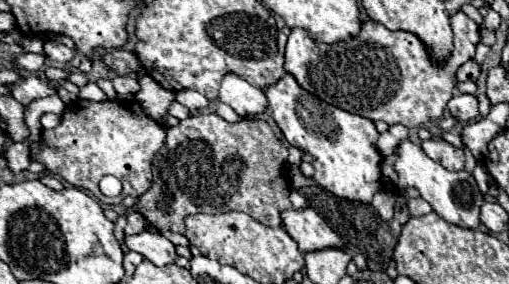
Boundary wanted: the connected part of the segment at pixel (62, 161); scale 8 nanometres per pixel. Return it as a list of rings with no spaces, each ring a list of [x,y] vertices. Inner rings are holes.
[[[77,99],[67,105],[61,123],[55,129],[45,129],[43,149],[31,159],[41,161],[49,173],[61,175],[75,187],[91,191],[99,201],[117,205],[127,195],[141,197],[151,187],[151,159],[165,143],[165,127],[147,117],[139,101],[83,101]],[[105,175],[113,175],[123,183],[123,193],[117,197],[105,197],[99,189],[99,181]]]

